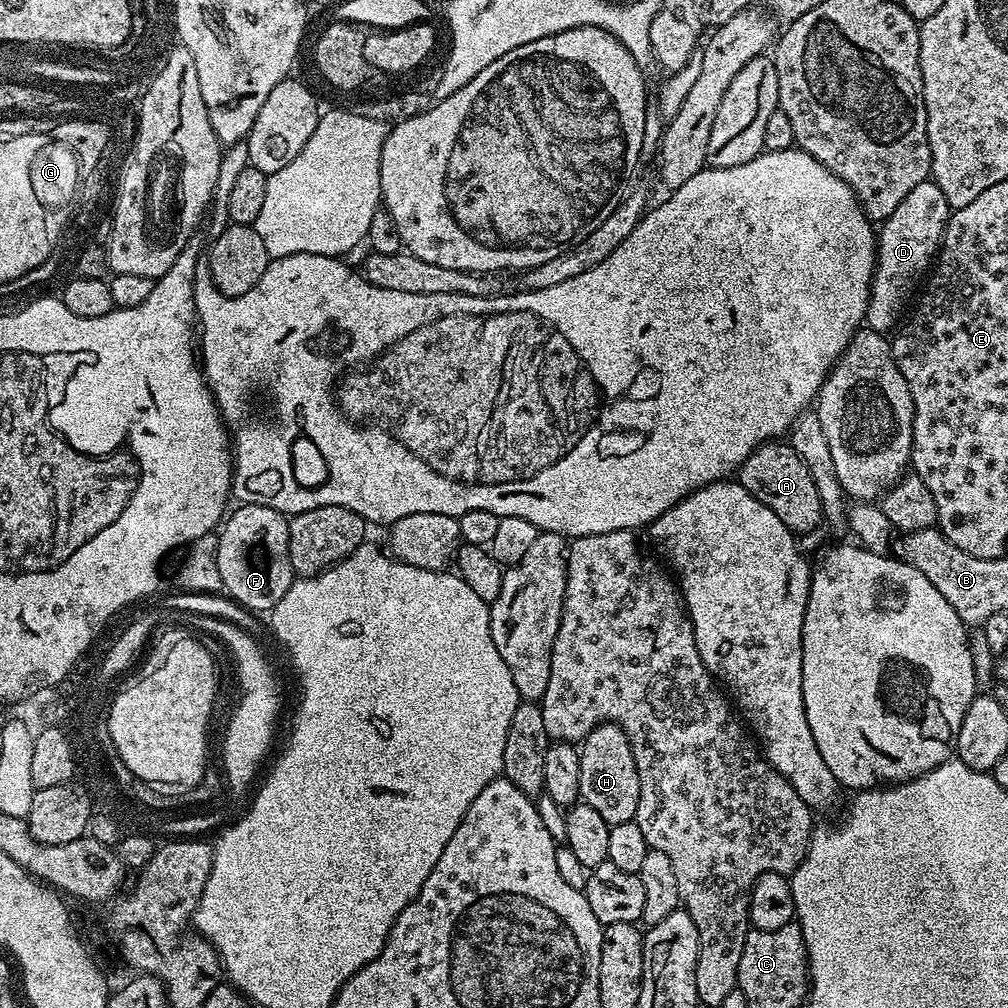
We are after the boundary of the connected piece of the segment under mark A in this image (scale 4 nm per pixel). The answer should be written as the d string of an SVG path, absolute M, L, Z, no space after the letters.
M769 442L755 448L750 458L746 458L746 462L738 469L738 483L750 490L750 494L754 494L762 506L770 506L770 510L782 518L782 522L793 534L821 527L822 513L814 478L810 478L810 470L806 470L802 458L798 458L791 444Z

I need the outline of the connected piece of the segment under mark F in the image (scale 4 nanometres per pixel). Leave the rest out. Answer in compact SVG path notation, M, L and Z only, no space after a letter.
M240 504L234 508L227 513L216 536L218 574L222 574L223 591L229 592L242 607L252 612L271 613L276 603L287 597L294 583L290 562L289 517L270 506Z

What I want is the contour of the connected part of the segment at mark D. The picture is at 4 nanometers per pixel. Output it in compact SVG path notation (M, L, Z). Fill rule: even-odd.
M926 179L914 186L914 190L910 190L910 194L906 194L906 198L898 202L894 214L890 214L879 225L876 237L876 269L872 275L872 289L868 295L867 327L888 334L901 323L922 281L933 267L940 246L944 242L949 215L946 194L942 194L935 182Z

